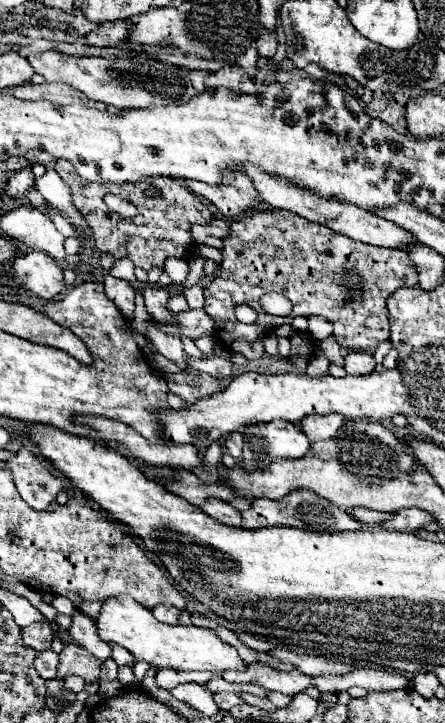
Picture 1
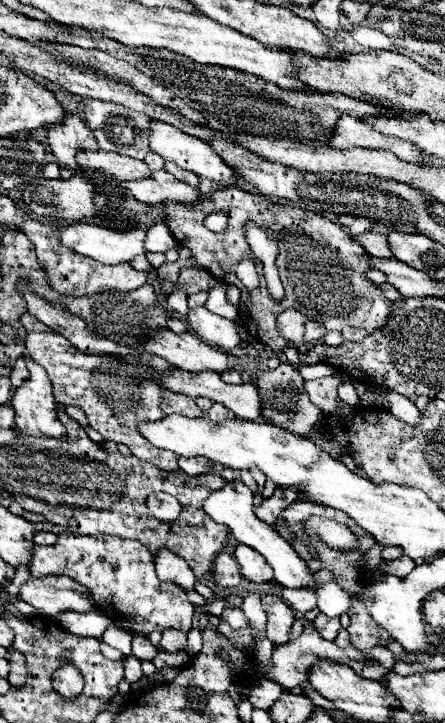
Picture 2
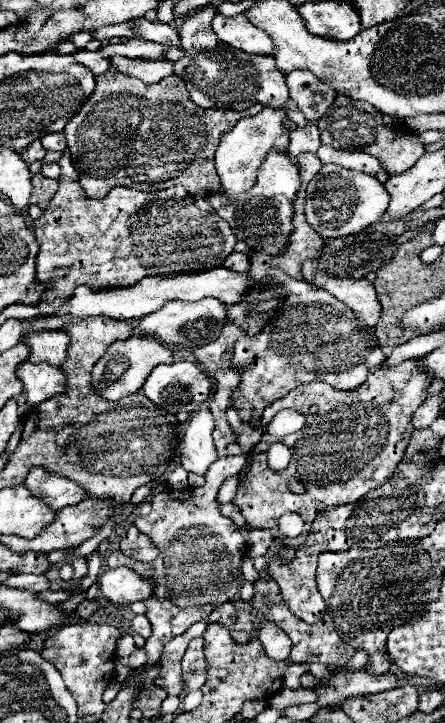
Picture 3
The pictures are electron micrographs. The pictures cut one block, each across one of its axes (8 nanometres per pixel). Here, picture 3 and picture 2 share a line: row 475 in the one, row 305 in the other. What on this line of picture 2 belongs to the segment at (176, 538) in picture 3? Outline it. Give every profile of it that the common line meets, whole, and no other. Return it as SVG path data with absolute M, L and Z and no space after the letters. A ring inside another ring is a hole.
M218 284L210 290L208 300L206 300L206 308L218 316L230 318L230 320L238 320L238 306L230 304L226 298L226 286Z

